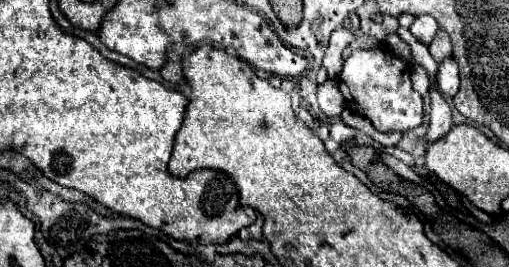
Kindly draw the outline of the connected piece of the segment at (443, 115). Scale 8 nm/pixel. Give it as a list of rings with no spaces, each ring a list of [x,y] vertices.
[[[434,87],[430,89],[430,95],[432,95],[432,109],[430,109],[430,125],[426,131],[426,141],[434,143],[450,131],[452,115],[450,115],[450,105]]]

